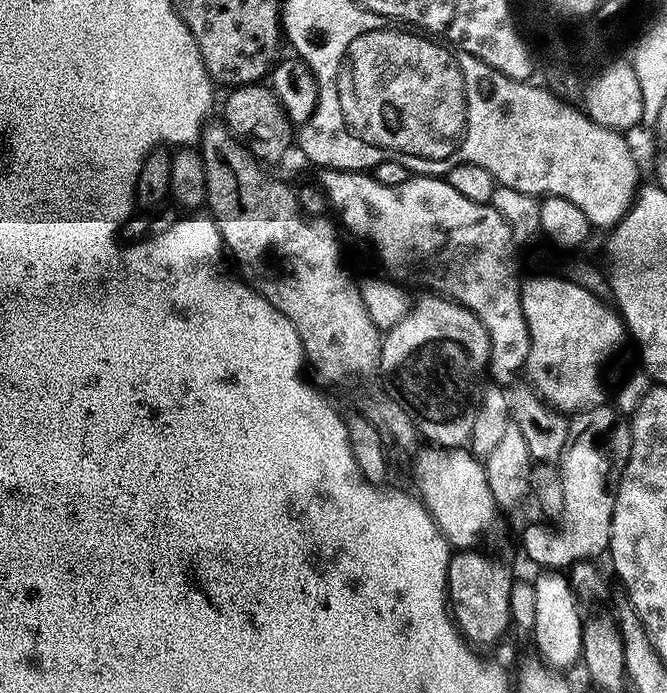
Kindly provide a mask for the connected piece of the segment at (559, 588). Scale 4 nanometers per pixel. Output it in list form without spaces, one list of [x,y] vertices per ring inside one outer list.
[[[545,569],[536,576],[534,582],[534,626],[530,633],[530,638],[534,640],[536,648],[535,653],[545,663],[555,668],[557,671],[569,671],[575,663],[579,663],[582,655],[582,617],[576,608],[576,601],[578,601],[572,585],[570,585],[569,577],[557,569]]]

